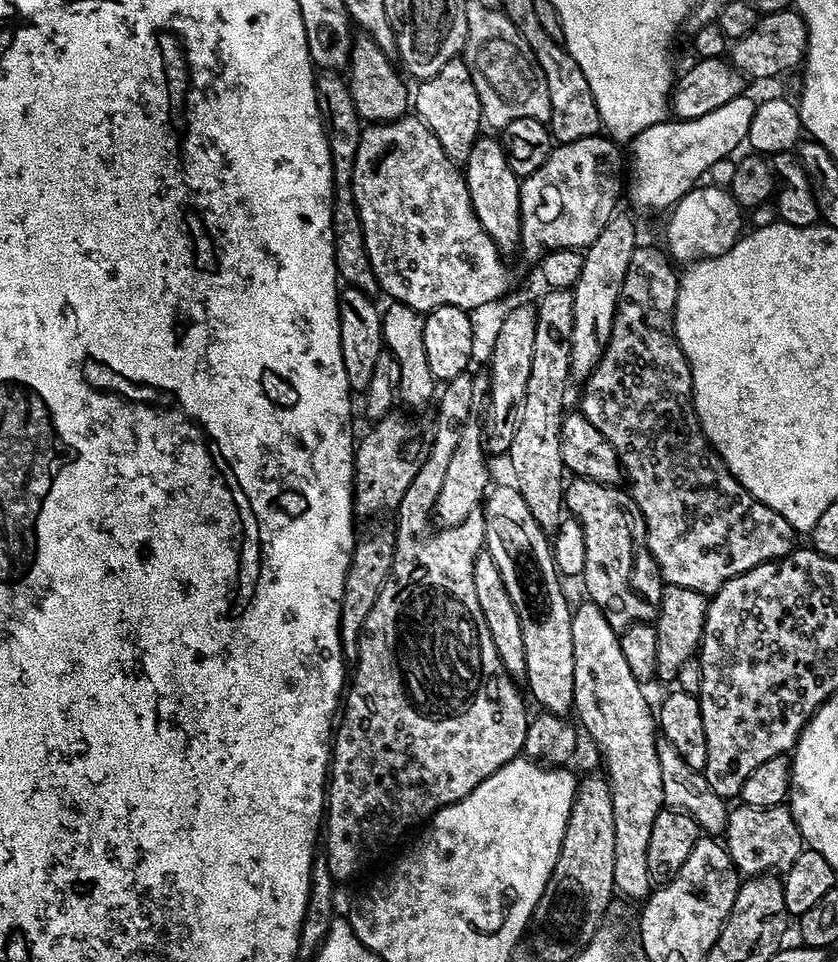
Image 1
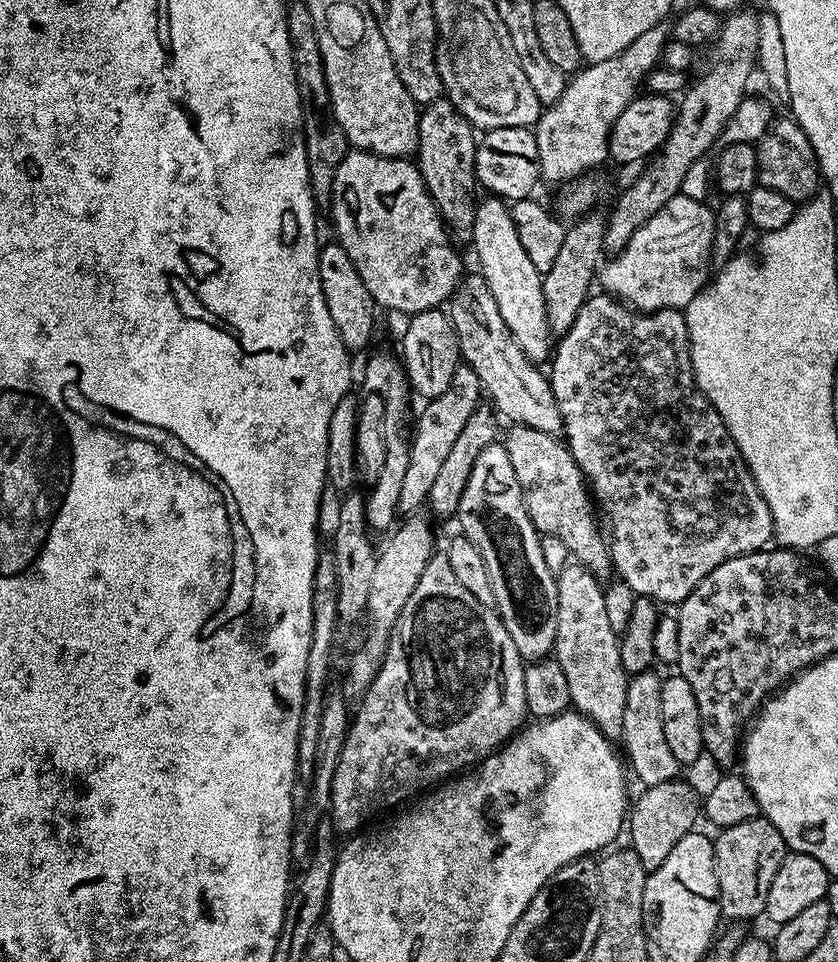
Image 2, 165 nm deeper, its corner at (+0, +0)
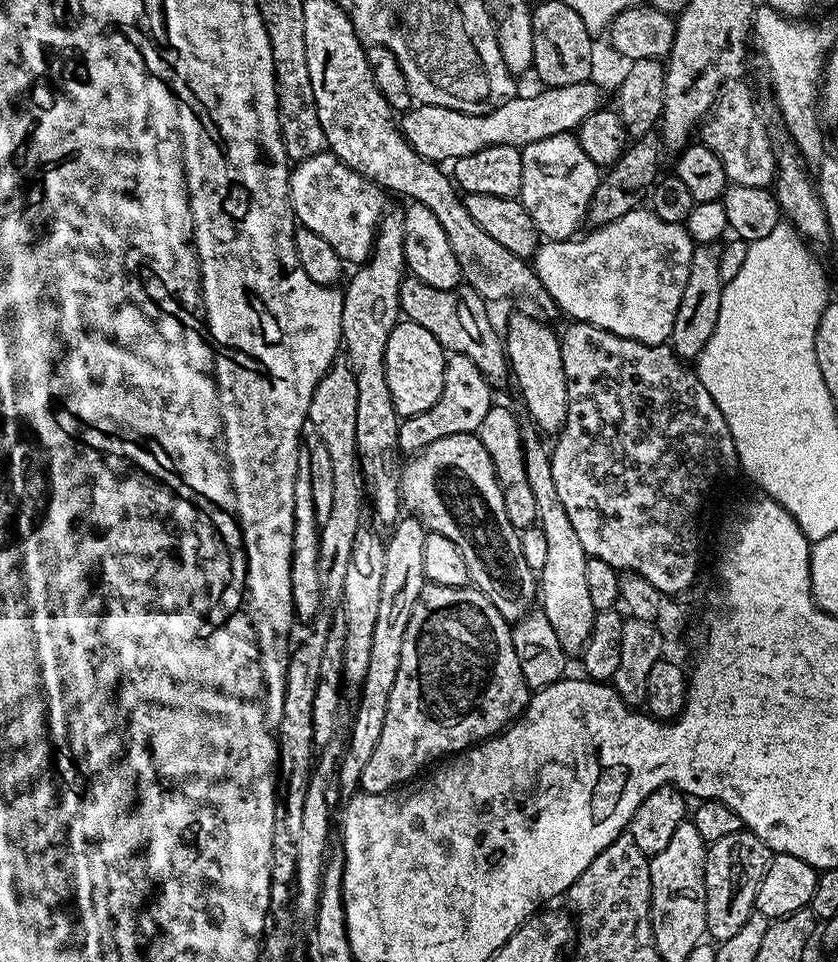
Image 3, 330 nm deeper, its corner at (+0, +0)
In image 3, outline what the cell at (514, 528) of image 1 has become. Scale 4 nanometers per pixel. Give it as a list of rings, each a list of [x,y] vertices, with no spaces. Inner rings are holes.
[[[463,432],[462,434],[450,434],[446,438],[440,438],[438,442],[432,442],[430,446],[423,448],[418,454],[411,457],[412,460],[403,465],[400,470],[400,498],[403,507],[413,516],[420,519],[420,523],[428,529],[429,532],[442,534],[442,538],[450,538],[462,550],[462,558],[466,558],[466,568],[468,570],[468,579],[475,587],[479,588],[482,595],[490,598],[502,614],[502,618],[509,622],[521,620],[523,616],[533,611],[538,604],[538,576],[537,573],[530,570],[530,562],[526,562],[526,554],[522,554],[522,542],[520,541],[520,532],[512,525],[510,518],[506,515],[506,502],[502,502],[502,486],[494,474],[494,462],[490,462],[490,454],[486,454],[486,446],[482,446],[479,435],[475,432]]]

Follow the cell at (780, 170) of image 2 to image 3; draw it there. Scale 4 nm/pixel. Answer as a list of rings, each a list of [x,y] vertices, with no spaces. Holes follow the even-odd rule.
[[[743,79],[732,80],[720,89],[711,112],[699,125],[698,140],[718,154],[718,162],[722,162],[722,170],[726,170],[733,185],[768,188],[776,178],[774,140],[770,132],[768,136],[768,128],[756,109],[756,100],[744,83]]]

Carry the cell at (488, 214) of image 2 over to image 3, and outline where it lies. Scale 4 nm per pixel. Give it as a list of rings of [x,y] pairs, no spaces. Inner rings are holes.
[[[520,310],[508,320],[508,333],[503,333],[504,349],[508,351],[508,366],[514,377],[514,384],[520,387],[520,396],[524,399],[524,408],[533,425],[541,433],[559,433],[566,422],[568,405],[568,383],[562,366],[560,336],[552,333],[543,319]]]

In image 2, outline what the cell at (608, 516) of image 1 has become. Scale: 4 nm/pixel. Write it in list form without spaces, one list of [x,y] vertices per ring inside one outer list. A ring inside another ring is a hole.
[[[512,424],[509,429],[508,437],[503,437],[502,443],[506,454],[510,454],[510,463],[514,465],[514,478],[518,478],[518,486],[522,486],[530,522],[534,522],[537,532],[562,538],[569,553],[579,563],[589,568],[597,580],[607,581],[607,576],[611,577],[614,572],[610,544],[596,525],[594,497],[567,443],[530,426]]]

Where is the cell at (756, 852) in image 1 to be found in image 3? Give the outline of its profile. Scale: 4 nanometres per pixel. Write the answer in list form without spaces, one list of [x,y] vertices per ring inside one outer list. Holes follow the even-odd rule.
[[[747,830],[726,834],[726,838],[718,838],[718,842],[708,845],[704,889],[707,935],[713,936],[711,937],[713,941],[723,942],[734,938],[734,934],[738,934],[738,930],[746,926],[756,906],[758,886],[773,855],[772,849],[762,842],[762,838]]]

